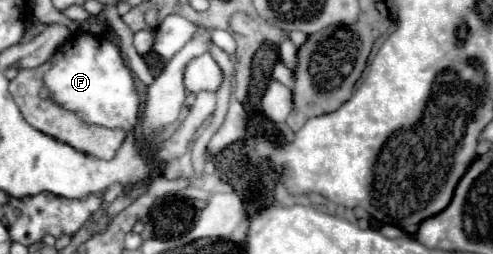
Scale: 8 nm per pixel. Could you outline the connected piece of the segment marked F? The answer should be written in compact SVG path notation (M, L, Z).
M75 34L57 50L53 62L53 68L45 74L45 84L51 90L53 102L77 112L87 124L101 124L105 128L121 126L127 132L133 130L139 120L141 96L121 50L113 42L103 36Z

